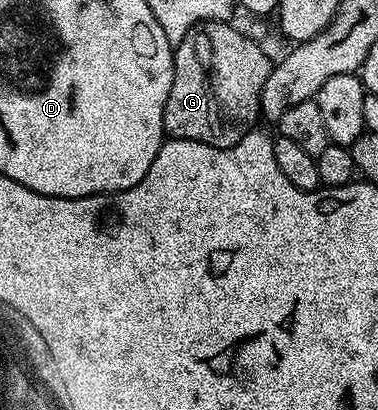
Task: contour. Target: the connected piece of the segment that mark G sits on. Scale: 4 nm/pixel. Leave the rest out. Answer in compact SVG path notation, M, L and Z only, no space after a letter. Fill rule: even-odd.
M228 20L222 22L200 22L194 28L190 28L190 32L186 32L186 36L174 47L172 56L174 80L170 84L170 96L164 105L164 133L168 138L185 138L186 140L194 140L202 144L210 144L219 150L225 150L241 142L257 125L256 117L259 119L262 114L260 108L260 93L264 90L264 85L270 76L274 62L273 59L268 59L267 52L264 51L254 39L247 38L240 30L235 30L235 28L231 26L232 24L233 23Z

